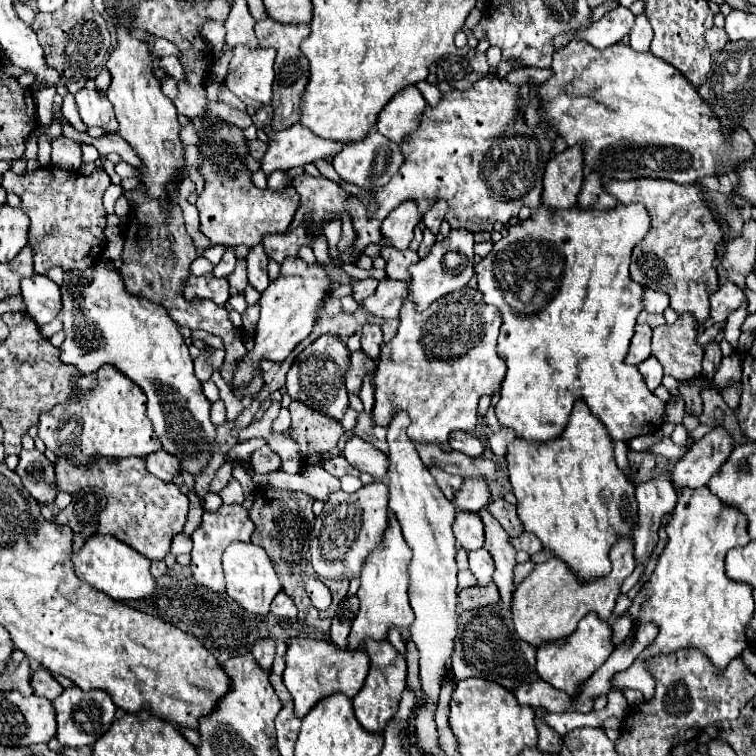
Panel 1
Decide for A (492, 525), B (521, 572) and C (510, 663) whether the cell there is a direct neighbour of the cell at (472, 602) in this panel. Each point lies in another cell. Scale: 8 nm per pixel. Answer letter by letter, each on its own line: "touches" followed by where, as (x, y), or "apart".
A: touches (498, 591)
B: apart
C: touches (479, 607)

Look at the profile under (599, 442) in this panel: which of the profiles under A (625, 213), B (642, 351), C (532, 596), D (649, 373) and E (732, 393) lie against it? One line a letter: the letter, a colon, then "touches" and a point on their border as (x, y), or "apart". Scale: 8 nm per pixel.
A: touches (568, 422)
B: apart
C: touches (591, 579)
D: apart
E: apart

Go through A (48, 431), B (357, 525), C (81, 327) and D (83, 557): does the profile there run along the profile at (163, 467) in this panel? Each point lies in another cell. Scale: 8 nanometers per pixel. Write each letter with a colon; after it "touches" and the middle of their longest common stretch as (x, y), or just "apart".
A: touches (153, 452)
B: apart
C: touches (175, 456)
D: apart

